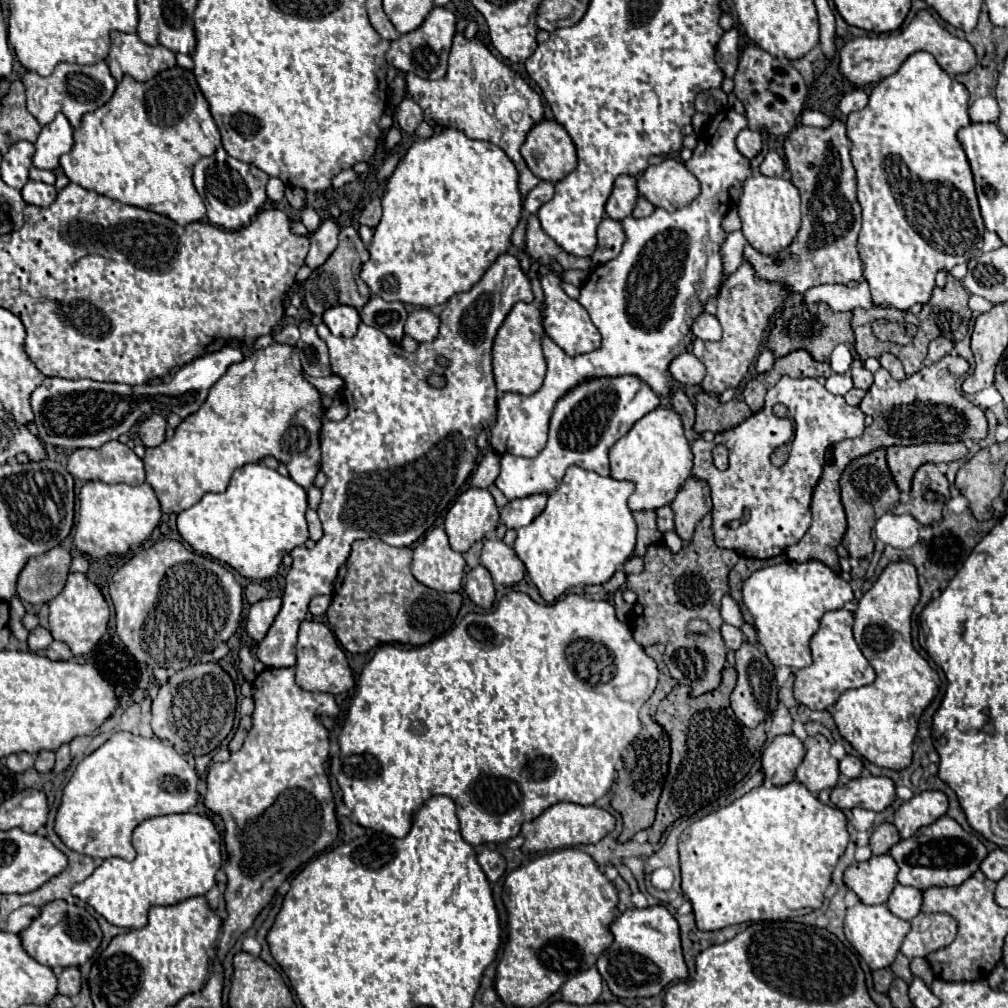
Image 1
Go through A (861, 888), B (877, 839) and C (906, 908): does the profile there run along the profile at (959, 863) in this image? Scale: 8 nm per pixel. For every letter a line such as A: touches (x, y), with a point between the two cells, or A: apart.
A: touches (896, 865)
B: touches (894, 846)
C: touches (910, 885)

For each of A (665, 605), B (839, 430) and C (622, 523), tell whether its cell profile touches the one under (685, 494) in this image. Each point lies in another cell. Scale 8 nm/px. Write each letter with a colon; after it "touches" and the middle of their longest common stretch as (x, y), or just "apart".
A: touches (695, 527)
B: touches (709, 490)
C: apart

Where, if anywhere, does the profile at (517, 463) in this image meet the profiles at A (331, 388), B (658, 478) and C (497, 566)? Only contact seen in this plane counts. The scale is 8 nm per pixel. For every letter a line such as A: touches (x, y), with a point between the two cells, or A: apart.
A: apart
B: touches (625, 435)
C: apart

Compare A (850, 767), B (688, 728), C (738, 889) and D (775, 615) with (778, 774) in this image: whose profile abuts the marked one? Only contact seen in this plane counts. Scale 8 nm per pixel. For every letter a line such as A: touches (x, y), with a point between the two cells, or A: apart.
A: apart
B: touches (761, 750)
C: touches (781, 785)
D: apart

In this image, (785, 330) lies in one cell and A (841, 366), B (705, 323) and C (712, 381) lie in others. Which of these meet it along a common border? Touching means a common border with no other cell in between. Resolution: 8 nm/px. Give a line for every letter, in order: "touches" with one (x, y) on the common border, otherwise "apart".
A: touches (836, 346)
B: apart
C: touches (770, 326)

